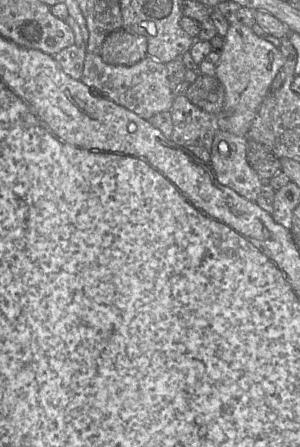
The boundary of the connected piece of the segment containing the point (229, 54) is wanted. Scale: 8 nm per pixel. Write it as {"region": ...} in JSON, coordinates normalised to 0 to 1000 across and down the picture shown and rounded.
{"region":[[[767,54],[720,152],[720,174],[747,195],[747,237],[727,260],[730,289],[820,304],[840,271],[903,201],[903,188],[940,154],[947,130],[927,107],[860,83],[837,63]]]}

